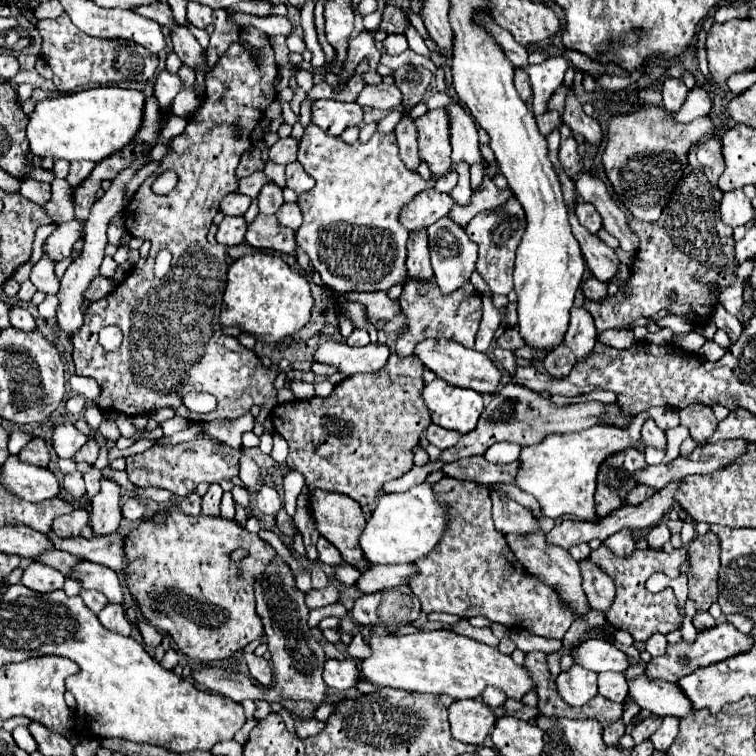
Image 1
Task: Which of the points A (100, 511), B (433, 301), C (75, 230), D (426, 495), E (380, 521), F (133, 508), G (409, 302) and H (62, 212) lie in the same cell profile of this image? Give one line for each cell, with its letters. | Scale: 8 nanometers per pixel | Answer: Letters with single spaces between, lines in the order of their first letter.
A
B G
C
D E
F
H

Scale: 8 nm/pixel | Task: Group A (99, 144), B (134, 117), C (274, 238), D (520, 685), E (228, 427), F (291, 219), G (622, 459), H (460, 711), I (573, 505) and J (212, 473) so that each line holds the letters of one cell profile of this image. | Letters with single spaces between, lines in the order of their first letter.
A B
C
D
E
F
G
H
I
J

